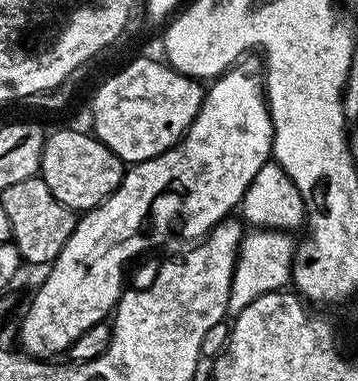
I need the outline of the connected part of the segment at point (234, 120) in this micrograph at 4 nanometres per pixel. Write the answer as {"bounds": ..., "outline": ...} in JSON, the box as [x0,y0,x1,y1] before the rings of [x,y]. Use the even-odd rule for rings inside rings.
{"bounds":[20,69,273,357],"outline":[[[230,69],[208,84],[195,121],[177,144],[159,157],[132,164],[120,185],[98,207],[91,208],[78,218],[71,237],[67,237],[67,245],[63,245],[61,252],[54,257],[48,268],[49,276],[42,281],[41,288],[33,295],[33,304],[25,311],[20,350],[26,356],[57,357],[53,355],[60,351],[68,352],[74,341],[91,329],[91,325],[104,323],[114,314],[126,286],[125,266],[132,259],[167,242],[173,231],[181,231],[182,237],[188,241],[200,241],[215,224],[230,218],[240,208],[241,199],[255,173],[263,164],[270,162],[273,122],[262,80],[237,70]]]}

